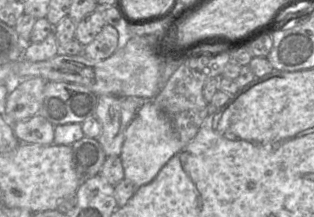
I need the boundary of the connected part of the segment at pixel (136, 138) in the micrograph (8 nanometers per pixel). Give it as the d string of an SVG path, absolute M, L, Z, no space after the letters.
M154 100L145 101L125 131L120 158L124 178L141 187L150 183L162 167L182 150L181 141L169 117L156 105Z

